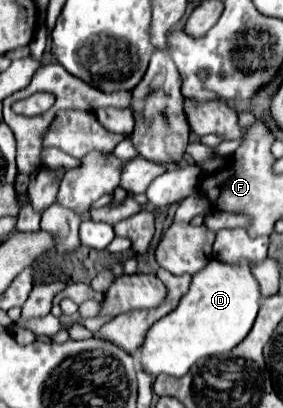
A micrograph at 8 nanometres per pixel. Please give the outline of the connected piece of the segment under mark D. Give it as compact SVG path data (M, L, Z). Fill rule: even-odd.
M212 259L198 271L180 305L150 327L140 349L142 369L152 377L158 373L182 377L199 359L202 361L232 351L250 333L260 307L260 285L252 275L252 267L254 263L250 261L228 265Z

